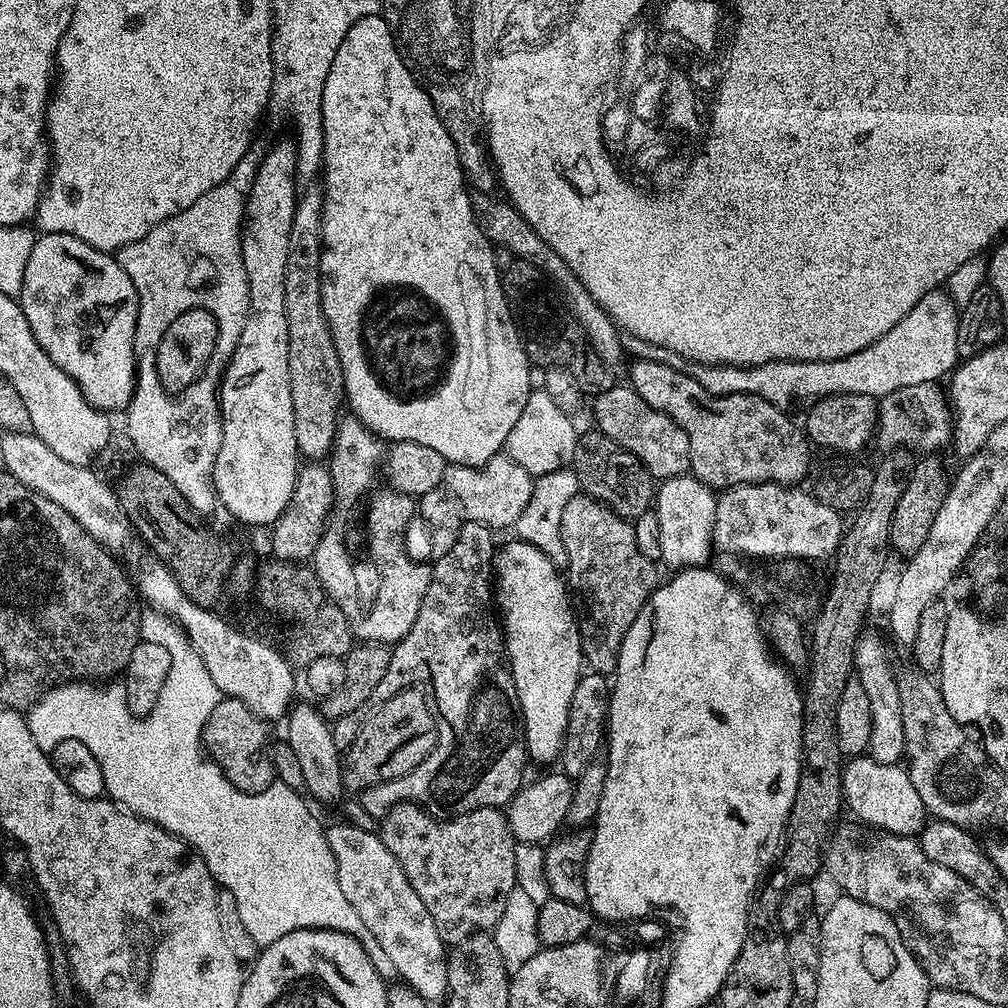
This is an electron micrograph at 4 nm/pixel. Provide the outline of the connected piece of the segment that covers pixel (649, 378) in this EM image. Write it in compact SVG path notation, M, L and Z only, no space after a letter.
M645 360L631 361L632 369L628 372L627 383L636 391L638 398L642 398L642 402L646 402L646 406L650 406L654 410L658 410L662 414L666 414L674 422L678 422L678 426L682 426L682 430L686 430L686 438L690 438L690 472L697 480L707 484L713 490L723 490L725 488L733 488L739 484L786 484L796 486L801 483L800 479L808 472L808 448L810 449L810 441L799 427L792 425L792 420L788 417L789 413L785 409L774 406L770 402L766 402L766 398L755 396L754 394L726 394L725 396L715 396L706 390L702 390L702 386L698 386L698 382L694 382L694 378L690 378L686 374L682 374L680 370L670 370L670 366L662 366L662 362L646 362Z

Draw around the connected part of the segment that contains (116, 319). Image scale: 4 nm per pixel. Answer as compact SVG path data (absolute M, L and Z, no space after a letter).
M99 252L96 256L30 256L30 262L26 262L26 274L22 278L22 290L19 294L20 308L26 314L26 322L30 322L30 330L34 330L34 338L38 338L38 346L42 346L42 350L46 350L46 354L50 354L50 362L54 362L54 366L58 366L62 370L66 370L66 374L70 374L70 378L74 378L74 382L82 390L82 394L86 398L86 402L90 402L93 408L98 408L102 412L115 414L116 411L127 409L128 404L132 401L132 391L136 388L136 323L138 322L138 294L134 290L134 282L130 282L130 274L126 274L126 270L122 270L119 259L115 255Z

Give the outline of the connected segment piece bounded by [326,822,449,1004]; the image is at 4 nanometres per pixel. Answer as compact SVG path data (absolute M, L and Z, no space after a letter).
M349 822L341 823L327 825L326 842L330 846L330 854L334 854L338 886L342 894L346 894L346 902L354 906L358 918L362 918L364 925L370 929L370 934L374 934L374 938L378 938L378 943L386 949L386 955L394 961L397 977L428 1003L443 1001L448 993L449 984L446 945L441 942L434 918L430 916L426 904L418 897L414 886L410 886L398 858L390 854L390 850L386 850L386 846L375 831L359 829Z

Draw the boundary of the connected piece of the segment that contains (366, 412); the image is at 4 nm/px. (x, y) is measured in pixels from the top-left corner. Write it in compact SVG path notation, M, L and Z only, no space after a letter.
M377 14L358 18L358 22L354 22L354 26L350 26L350 30L346 30L346 38L342 38L342 46L338 46L338 54L334 54L334 66L330 66L330 74L326 74L326 86L322 90L322 130L324 131L324 159L322 161L322 169L324 168L324 184L322 183L324 209L322 210L322 258L320 259L322 308L326 322L330 326L330 334L334 338L334 346L338 350L340 369L344 375L344 394L347 405L352 406L350 410L353 415L358 417L370 431L376 433L385 442L399 442L401 440L418 442L422 446L430 446L430 450L442 454L442 458L449 465L461 464L462 466L480 468L486 462L490 462L490 458L501 455L506 437L510 434L510 430L514 430L514 422L518 422L518 417L522 415L522 409L526 406L526 398L534 391L531 372L533 369L530 367L528 349L524 346L520 330L512 318L512 311L508 308L504 291L500 285L502 272L498 264L496 268L496 256L492 253L494 245L485 236L481 224L477 220L476 211L473 208L473 197L470 195L470 189L464 178L464 167L460 164L458 150L454 146L446 126L442 126L442 118L438 118L438 114L434 110L434 102L430 102L426 90L415 80L412 71L406 67L403 58L400 57L400 51L396 49L396 39L392 37L392 27L389 26L383 15Z

